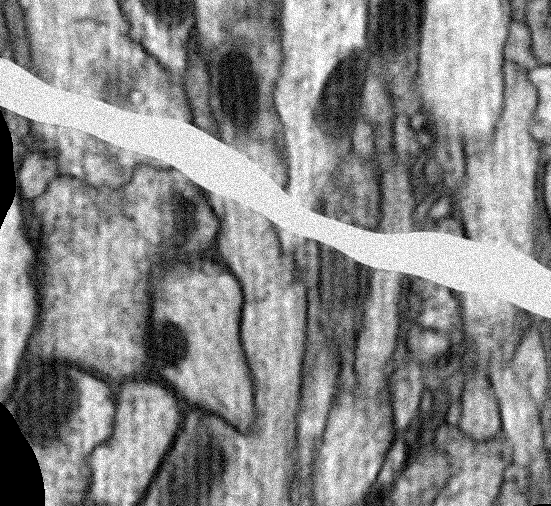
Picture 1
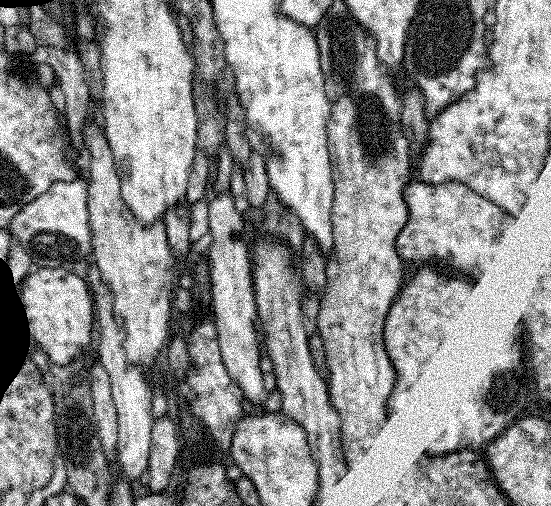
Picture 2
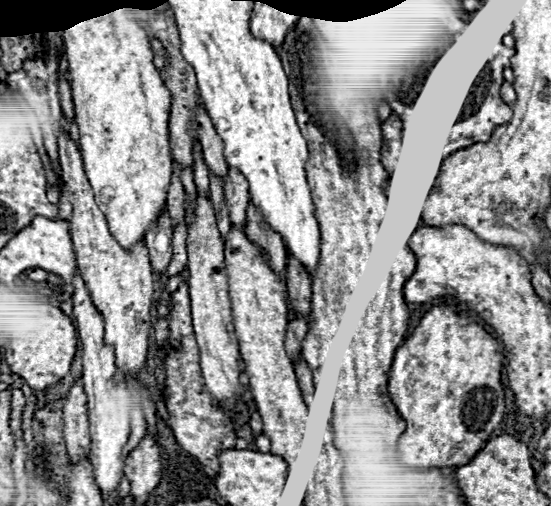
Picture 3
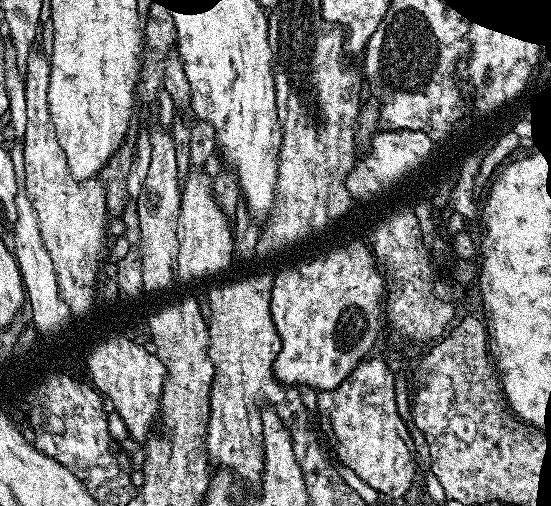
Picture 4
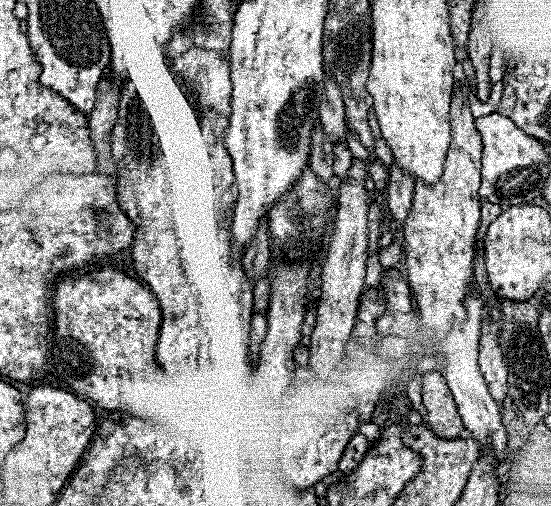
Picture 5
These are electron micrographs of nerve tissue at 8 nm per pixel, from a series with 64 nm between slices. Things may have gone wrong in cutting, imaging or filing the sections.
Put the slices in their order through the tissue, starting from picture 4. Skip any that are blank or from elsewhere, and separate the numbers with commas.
4, 3, 2, 5, 1

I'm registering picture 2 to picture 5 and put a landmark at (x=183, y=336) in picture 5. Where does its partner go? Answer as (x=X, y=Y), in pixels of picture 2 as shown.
(x=367, y=359)

